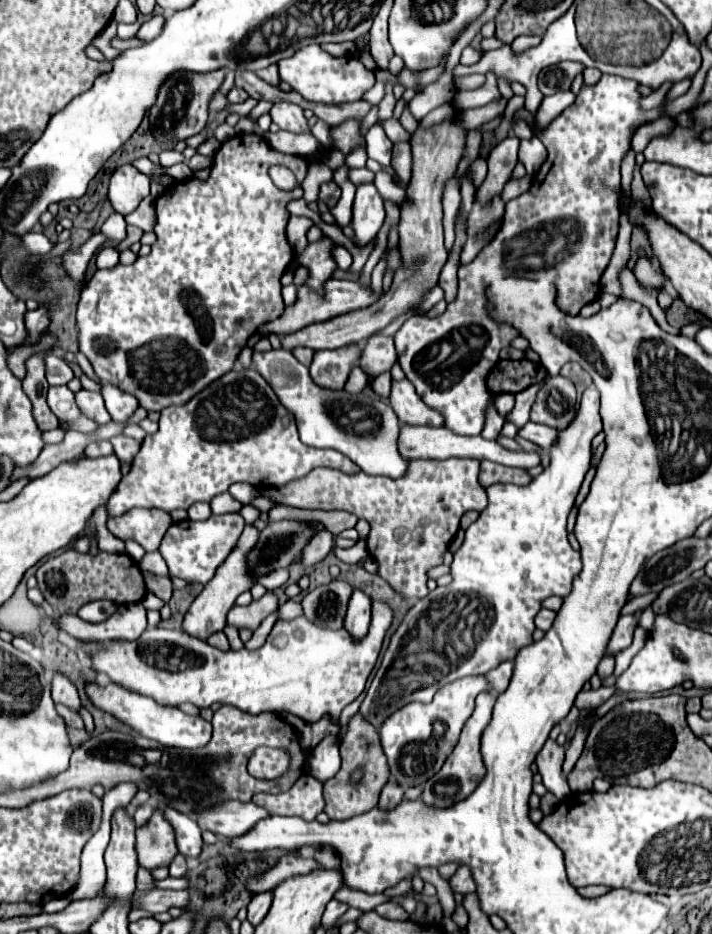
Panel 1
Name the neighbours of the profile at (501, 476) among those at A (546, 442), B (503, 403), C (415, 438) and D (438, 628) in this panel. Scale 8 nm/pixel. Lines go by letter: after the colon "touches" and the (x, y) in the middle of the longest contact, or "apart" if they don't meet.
A: apart
B: apart
C: touches (504, 464)
D: touches (510, 482)

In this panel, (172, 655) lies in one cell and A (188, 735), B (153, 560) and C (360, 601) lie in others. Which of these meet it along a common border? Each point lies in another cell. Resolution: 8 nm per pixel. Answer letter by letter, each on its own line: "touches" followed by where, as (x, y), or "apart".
A: touches (142, 694)
B: apart
C: touches (368, 627)

